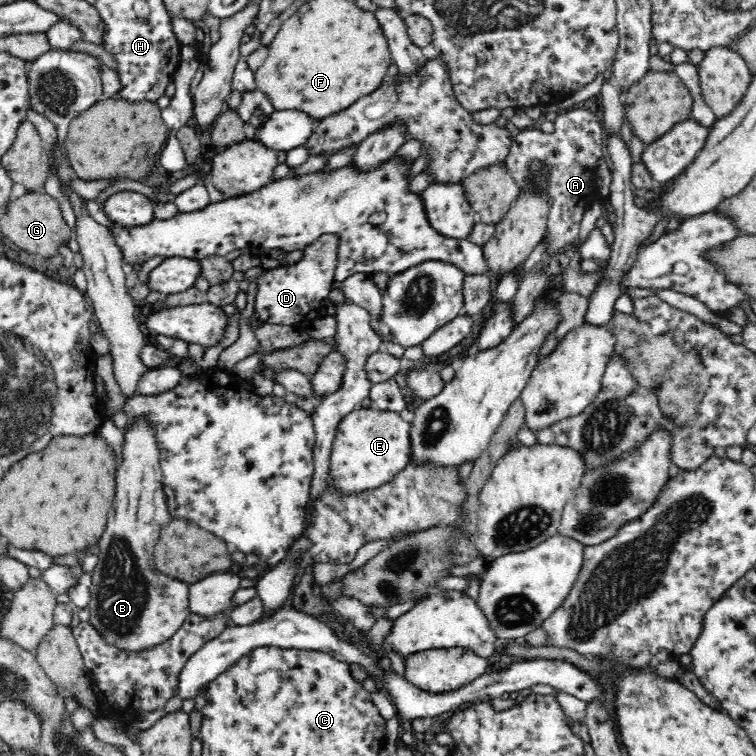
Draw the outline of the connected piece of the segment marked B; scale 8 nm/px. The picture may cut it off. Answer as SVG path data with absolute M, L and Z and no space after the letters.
M148 413L136 415L122 430L122 462L116 468L116 496L108 512L108 528L98 544L98 561L91 573L89 621L106 642L124 651L141 651L168 640L191 613L189 584L161 573L153 561L153 548L160 530L171 522L163 488L156 429Z

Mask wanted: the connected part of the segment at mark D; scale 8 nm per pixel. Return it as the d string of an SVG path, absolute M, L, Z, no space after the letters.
M324 234L303 251L304 256L299 262L288 267L266 269L266 272L257 278L258 290L251 322L253 328L257 320L264 320L276 324L291 324L306 330L315 318L322 316L324 300L331 284L334 283L338 256L337 242L338 236Z

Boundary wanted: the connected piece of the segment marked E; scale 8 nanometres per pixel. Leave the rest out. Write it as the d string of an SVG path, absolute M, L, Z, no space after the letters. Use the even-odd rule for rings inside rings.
M371 406L350 411L339 422L330 453L329 474L335 486L343 492L364 492L386 485L413 460L410 442L411 422L402 419L399 412L375 409Z

